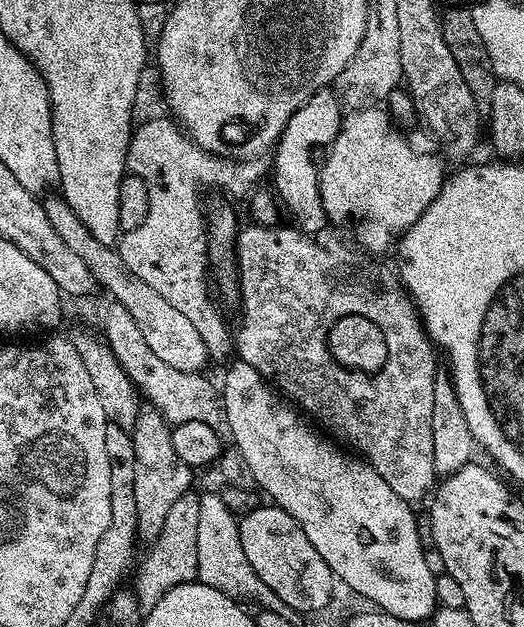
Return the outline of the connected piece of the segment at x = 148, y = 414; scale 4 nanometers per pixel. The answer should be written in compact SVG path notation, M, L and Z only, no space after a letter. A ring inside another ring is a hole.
M139 410L136 425L132 429L134 445L134 500L136 501L136 535L139 540L153 541L160 537L168 509L176 505L182 495L191 490L195 472L172 449L171 424L160 411Z

